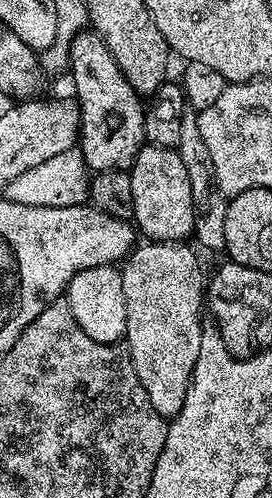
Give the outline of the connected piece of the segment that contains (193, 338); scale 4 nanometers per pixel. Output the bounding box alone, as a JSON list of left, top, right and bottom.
[120,241,206,419]

